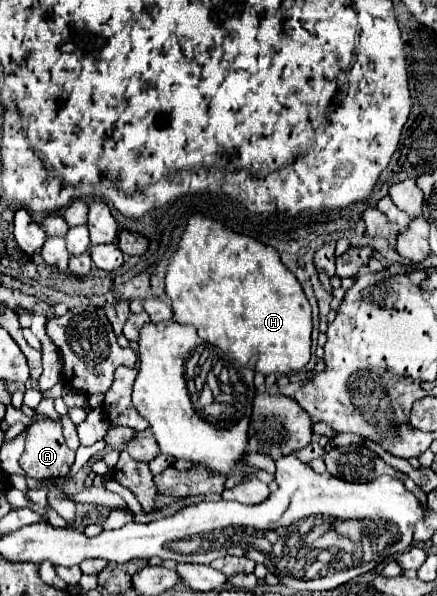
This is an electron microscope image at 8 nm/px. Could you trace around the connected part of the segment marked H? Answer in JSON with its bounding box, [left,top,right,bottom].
[164,213,312,375]

